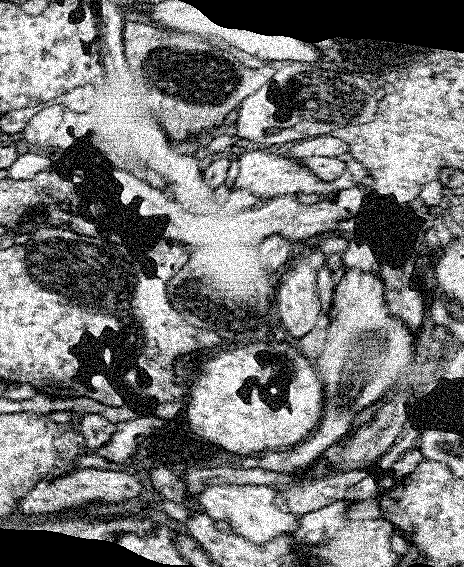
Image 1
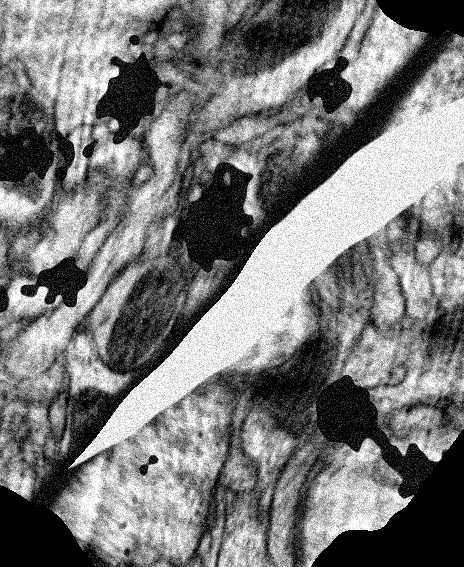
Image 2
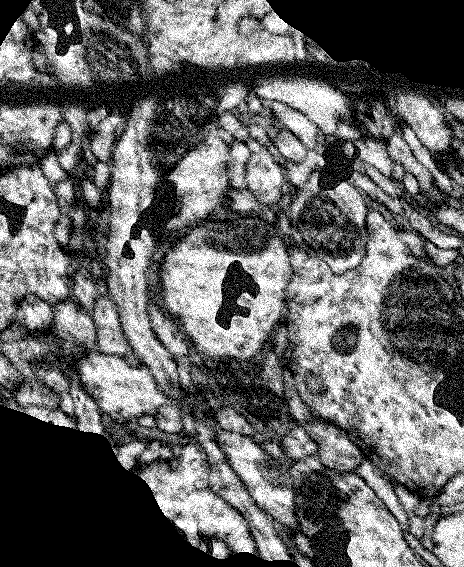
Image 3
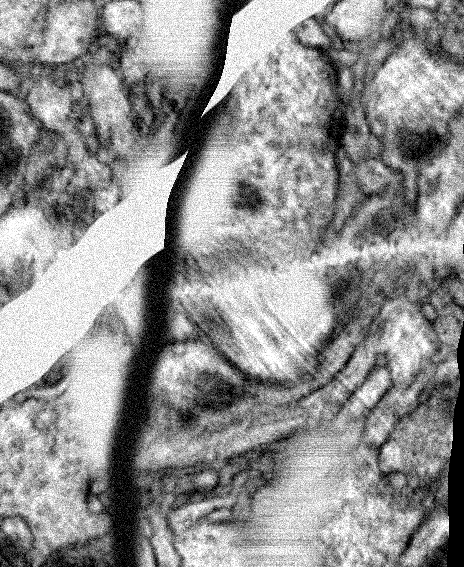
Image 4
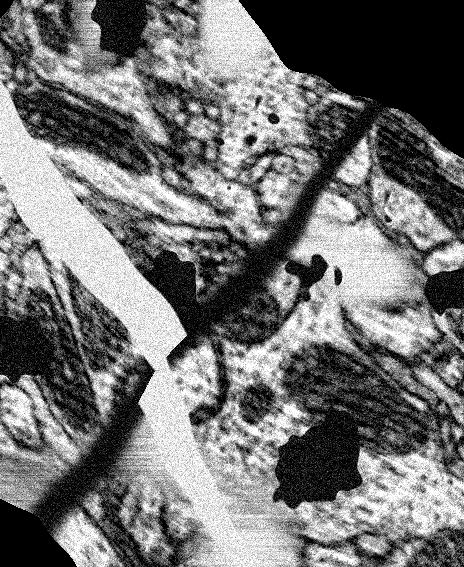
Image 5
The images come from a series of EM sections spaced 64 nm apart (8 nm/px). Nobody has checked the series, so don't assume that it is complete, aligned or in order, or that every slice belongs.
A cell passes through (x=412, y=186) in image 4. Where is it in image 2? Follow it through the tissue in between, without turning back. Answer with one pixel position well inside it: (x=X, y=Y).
(x=264, y=505)

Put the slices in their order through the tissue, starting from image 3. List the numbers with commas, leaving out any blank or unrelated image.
3, 4, 1, 2, 5

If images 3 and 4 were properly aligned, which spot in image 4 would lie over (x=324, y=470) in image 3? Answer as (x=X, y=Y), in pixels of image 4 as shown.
(x=390, y=151)

